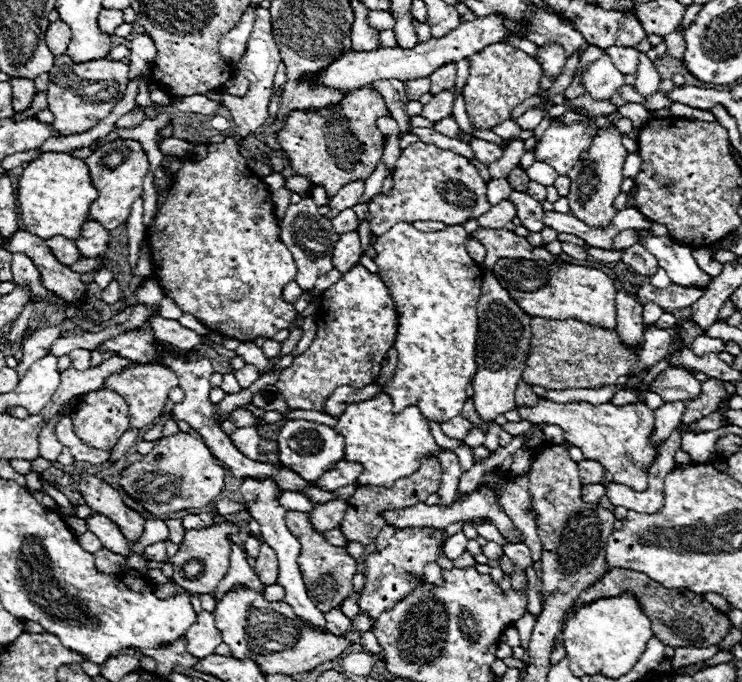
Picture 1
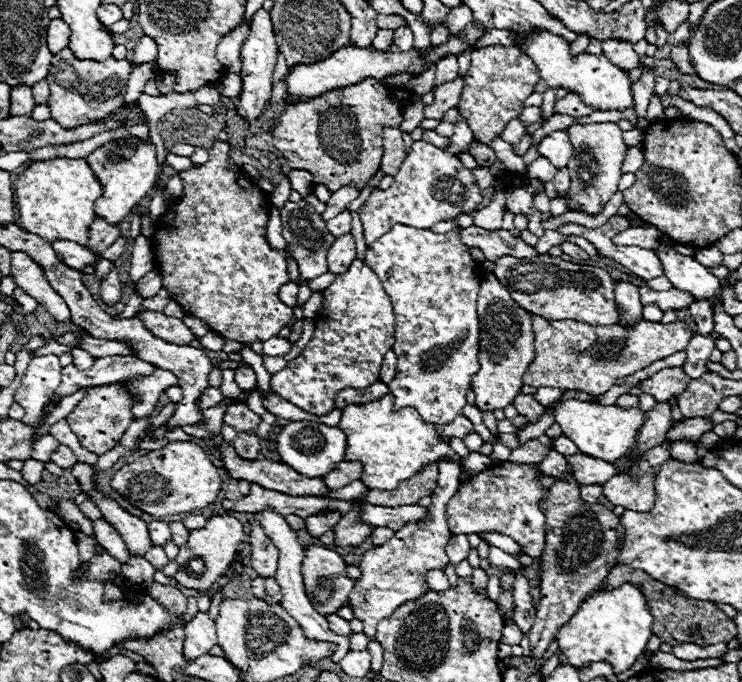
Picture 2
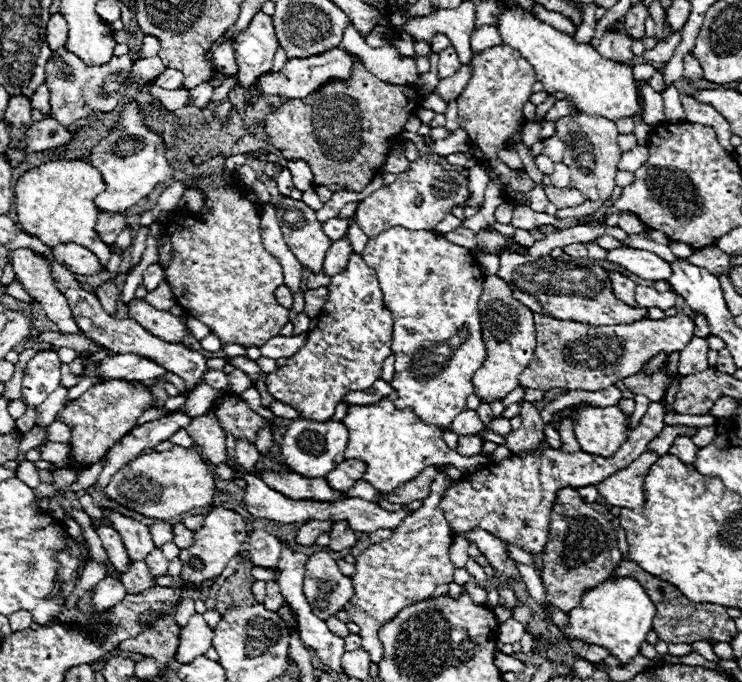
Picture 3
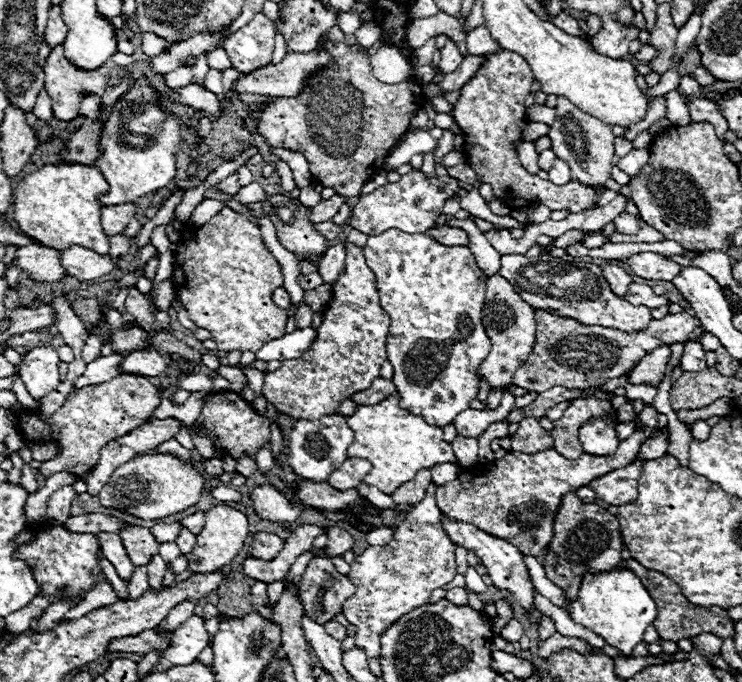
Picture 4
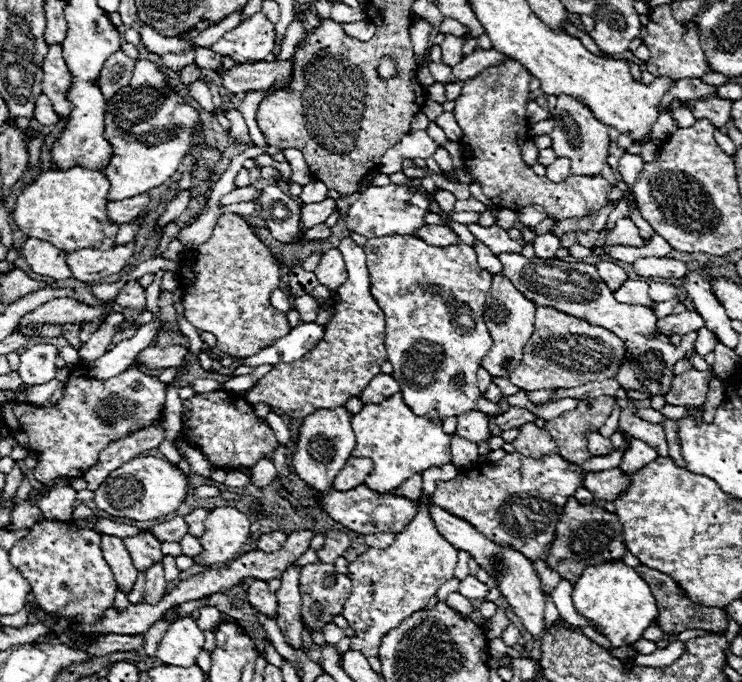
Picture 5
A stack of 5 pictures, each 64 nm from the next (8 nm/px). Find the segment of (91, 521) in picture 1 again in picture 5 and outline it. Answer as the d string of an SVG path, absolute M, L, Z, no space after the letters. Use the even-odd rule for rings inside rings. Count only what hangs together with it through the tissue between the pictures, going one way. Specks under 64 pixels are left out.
M102 536L102 556L110 570L114 572L114 580L120 586L124 594L130 594L134 580L136 580L136 568L132 564L132 558L124 546L122 538L116 536Z

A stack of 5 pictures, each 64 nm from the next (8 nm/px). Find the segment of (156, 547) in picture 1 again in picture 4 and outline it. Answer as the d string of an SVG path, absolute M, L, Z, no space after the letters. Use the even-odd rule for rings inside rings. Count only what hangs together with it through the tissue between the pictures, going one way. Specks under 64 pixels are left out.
M154 556L150 560L150 566L146 566L146 568L148 568L148 584L150 584L150 588L162 590L164 588L162 578L164 578L164 572L166 572L166 562L160 556Z

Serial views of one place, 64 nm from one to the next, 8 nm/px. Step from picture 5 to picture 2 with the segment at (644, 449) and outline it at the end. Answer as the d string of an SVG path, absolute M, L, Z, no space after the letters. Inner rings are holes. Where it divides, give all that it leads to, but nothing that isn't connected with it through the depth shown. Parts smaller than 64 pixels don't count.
M692 418L692 420L686 420L686 422L678 422L666 432L666 442L676 442L676 440L682 440L682 438L696 440L712 428L714 426L706 418Z

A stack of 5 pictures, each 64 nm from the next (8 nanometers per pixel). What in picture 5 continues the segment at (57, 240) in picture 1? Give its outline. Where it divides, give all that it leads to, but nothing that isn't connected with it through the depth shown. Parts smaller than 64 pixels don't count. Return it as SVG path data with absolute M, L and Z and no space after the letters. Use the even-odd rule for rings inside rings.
M136 240L116 246L108 252L94 250L94 248L82 248L76 252L70 252L66 256L66 262L72 270L72 276L80 282L98 282L106 276L118 274L128 264L128 258L136 250Z

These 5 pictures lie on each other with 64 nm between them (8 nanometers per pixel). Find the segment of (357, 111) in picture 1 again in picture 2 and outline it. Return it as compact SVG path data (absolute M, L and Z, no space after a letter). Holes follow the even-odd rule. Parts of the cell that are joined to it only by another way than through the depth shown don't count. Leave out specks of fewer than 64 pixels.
M364 78L362 82L328 90L306 102L286 104L286 108L278 116L278 122L272 126L272 138L274 138L272 144L276 150L282 152L290 168L308 170L314 176L314 184L324 184L330 192L342 186L358 186L358 190L362 190L380 168L384 156L384 142L382 142L384 128L386 126L400 128L404 120L404 110L410 104L412 104L412 94L408 90L404 88L390 90L376 78Z

